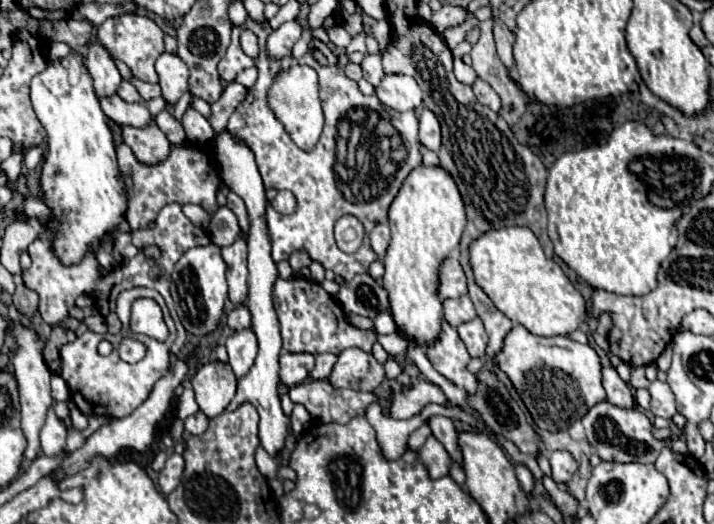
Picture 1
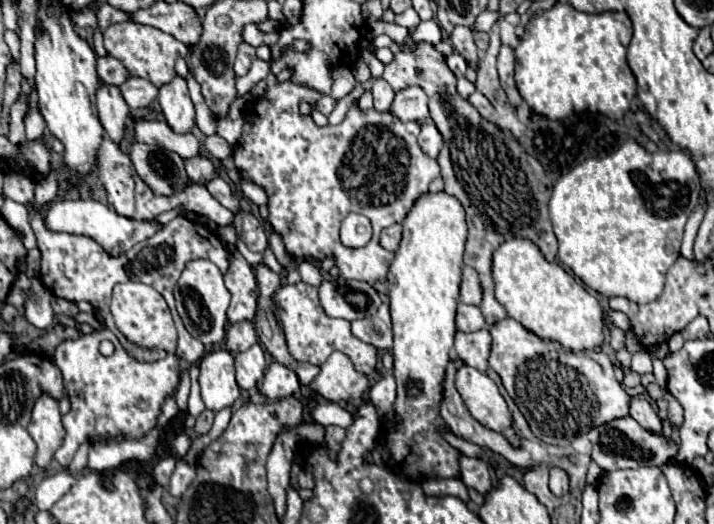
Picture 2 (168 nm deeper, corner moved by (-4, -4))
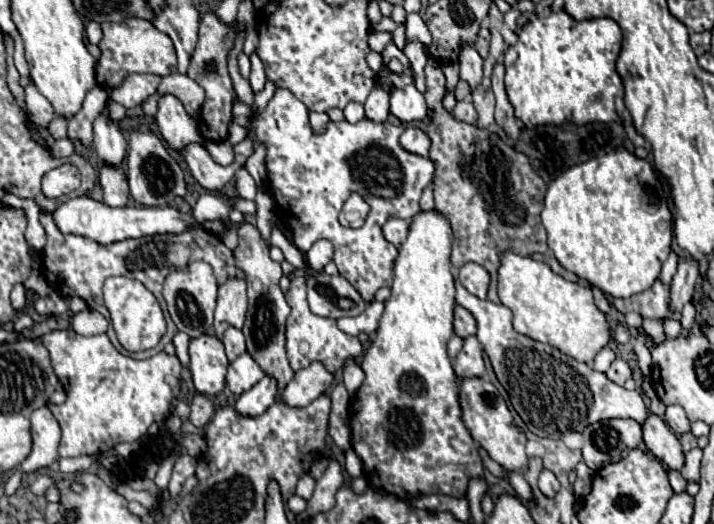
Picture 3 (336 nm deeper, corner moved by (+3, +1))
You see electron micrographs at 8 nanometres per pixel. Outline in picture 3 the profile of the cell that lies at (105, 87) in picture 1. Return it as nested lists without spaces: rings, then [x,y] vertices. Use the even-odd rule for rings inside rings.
[[[104,107],[94,121],[94,147],[100,161],[120,167],[126,157],[126,145],[128,143],[120,133],[120,127],[116,127],[108,115],[108,107]]]

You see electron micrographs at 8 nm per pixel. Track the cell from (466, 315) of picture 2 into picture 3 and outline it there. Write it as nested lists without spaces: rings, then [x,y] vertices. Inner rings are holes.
[[[456,305],[456,309],[454,309],[454,333],[458,337],[468,337],[468,335],[476,333],[474,315],[468,309],[464,309],[462,305]]]

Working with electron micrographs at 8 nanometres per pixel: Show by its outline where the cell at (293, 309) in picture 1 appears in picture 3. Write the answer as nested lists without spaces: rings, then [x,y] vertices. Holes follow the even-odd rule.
[[[294,275],[290,279],[290,289],[286,291],[286,301],[292,307],[292,313],[286,319],[286,351],[288,351],[288,361],[294,371],[304,369],[312,361],[320,359],[328,371],[340,373],[344,369],[346,359],[360,359],[364,355],[364,347],[358,341],[358,337],[352,337],[352,335],[346,335],[344,331],[340,331],[336,325],[336,319],[318,317],[308,309],[304,275]]]

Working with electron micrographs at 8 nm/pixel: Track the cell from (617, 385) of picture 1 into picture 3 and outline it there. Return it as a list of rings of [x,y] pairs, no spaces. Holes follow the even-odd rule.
[[[648,413],[648,421],[642,425],[644,431],[644,443],[646,447],[664,459],[670,469],[680,469],[684,465],[684,453],[678,437],[672,433],[672,429],[654,413]]]

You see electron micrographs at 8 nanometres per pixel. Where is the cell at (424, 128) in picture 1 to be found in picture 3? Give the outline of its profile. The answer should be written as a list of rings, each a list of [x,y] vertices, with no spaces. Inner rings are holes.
[[[410,125],[402,137],[400,137],[400,145],[416,155],[428,157],[428,149],[430,149],[430,141],[428,141],[428,133],[424,129],[420,129],[418,125]]]

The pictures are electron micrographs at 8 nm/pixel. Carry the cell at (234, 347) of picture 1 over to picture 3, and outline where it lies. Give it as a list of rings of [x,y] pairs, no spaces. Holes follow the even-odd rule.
[[[246,351],[228,365],[226,385],[234,395],[240,395],[248,391],[252,385],[256,385],[262,377],[264,377],[264,371],[260,369],[260,365],[256,365],[254,357]]]

